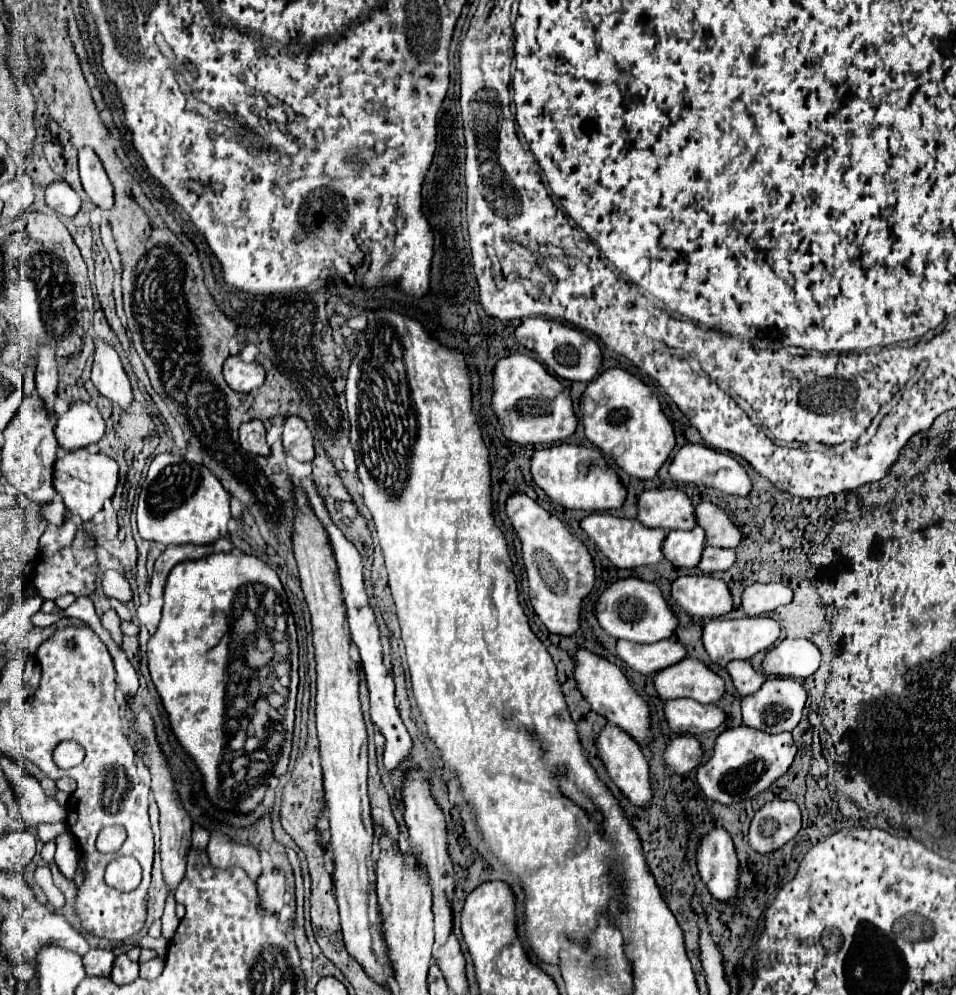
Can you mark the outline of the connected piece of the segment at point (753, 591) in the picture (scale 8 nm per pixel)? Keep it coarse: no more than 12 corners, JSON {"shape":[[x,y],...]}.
{"shape":[[781,583],[745,587],[741,607],[747,615],[765,615],[793,599]]}

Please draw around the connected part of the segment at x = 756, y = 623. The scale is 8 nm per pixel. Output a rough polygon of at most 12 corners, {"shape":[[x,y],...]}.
{"shape":[[771,617],[713,619],[703,627],[709,659],[725,667],[773,647]]}

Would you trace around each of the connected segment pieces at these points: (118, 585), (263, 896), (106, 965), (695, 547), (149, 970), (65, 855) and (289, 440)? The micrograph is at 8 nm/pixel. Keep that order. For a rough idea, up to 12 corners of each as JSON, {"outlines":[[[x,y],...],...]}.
{"outlines":[[[109,569],[101,575],[107,597],[129,601],[133,597],[127,579]],[[263,873],[257,881],[261,907],[281,913],[285,877]],[[91,949],[83,957],[87,977],[109,977],[115,955]],[[701,527],[669,531],[663,555],[675,567],[695,567],[705,545]],[[165,959],[141,963],[141,979],[157,979],[163,973]],[[65,831],[55,837],[55,863],[73,881],[79,863],[75,839]],[[301,417],[285,419],[283,447],[313,461],[313,435]]]}

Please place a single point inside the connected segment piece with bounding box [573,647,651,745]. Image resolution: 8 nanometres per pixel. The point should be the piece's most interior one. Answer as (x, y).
(601, 682)

